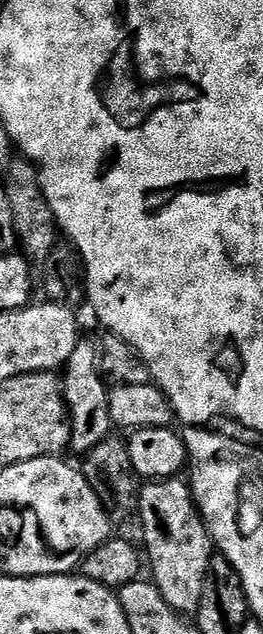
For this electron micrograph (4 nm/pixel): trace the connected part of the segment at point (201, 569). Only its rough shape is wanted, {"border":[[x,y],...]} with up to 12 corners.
{"border":[[187,480],[140,490],[151,580],[175,613],[202,603],[214,542]]}

